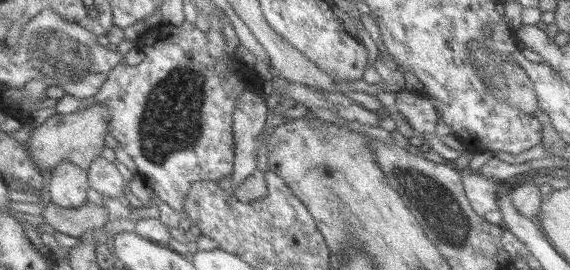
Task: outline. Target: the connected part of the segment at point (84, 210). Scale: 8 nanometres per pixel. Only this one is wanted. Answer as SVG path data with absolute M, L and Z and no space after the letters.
M87 201L73 209L61 209L50 202L44 208L42 216L39 216L43 223L51 225L55 232L73 238L93 232L109 221L106 208Z

